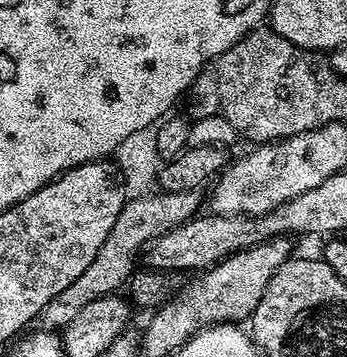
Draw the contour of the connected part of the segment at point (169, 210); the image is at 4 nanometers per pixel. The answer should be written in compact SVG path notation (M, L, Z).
M193 189L184 191L161 191L148 193L141 199L130 199L115 221L115 229L107 233L107 241L103 241L103 249L95 253L95 261L83 269L80 277L75 277L63 293L51 297L48 305L38 313L35 323L41 329L63 329L83 309L83 305L91 305L91 301L99 301L99 297L120 292L128 284L134 274L133 266L139 263L139 256L146 246L167 233L180 223L187 223L198 214L197 206L203 203L198 192Z

